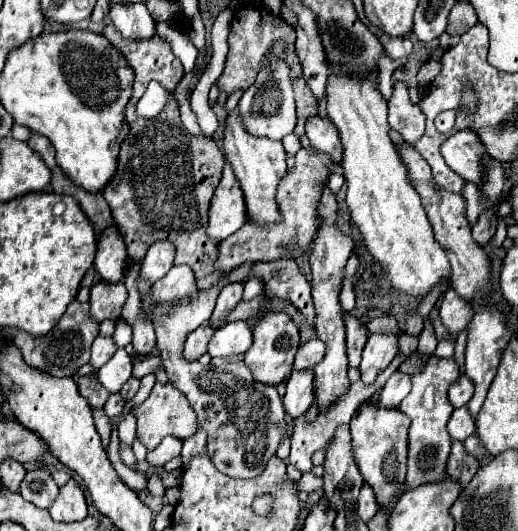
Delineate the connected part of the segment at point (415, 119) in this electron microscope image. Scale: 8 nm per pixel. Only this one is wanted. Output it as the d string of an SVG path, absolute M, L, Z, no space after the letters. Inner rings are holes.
M397 81L393 85L393 93L389 99L389 125L397 133L401 133L409 145L413 145L425 131L425 117L409 101L407 85L403 81Z

